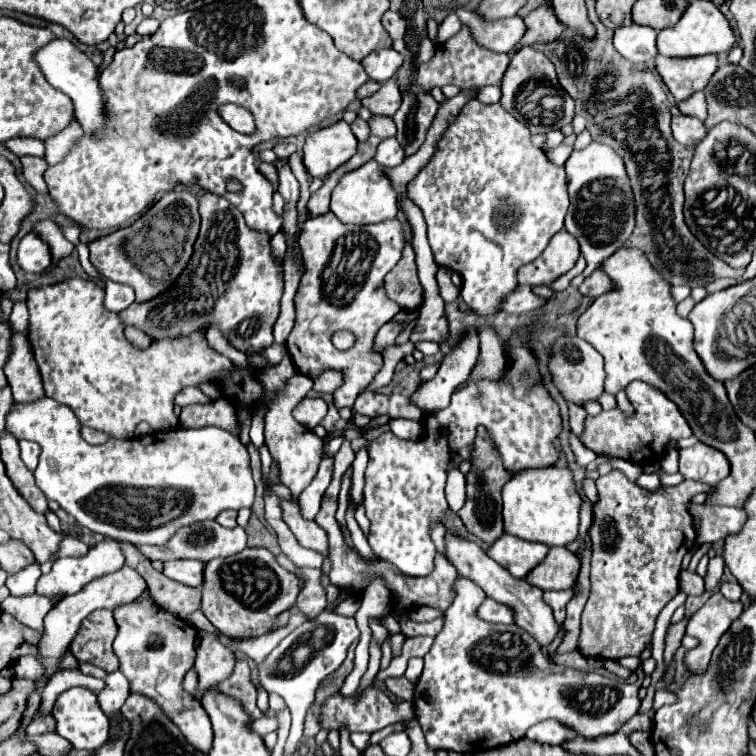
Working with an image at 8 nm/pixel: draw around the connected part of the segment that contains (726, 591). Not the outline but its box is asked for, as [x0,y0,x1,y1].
[720,582,742,600]

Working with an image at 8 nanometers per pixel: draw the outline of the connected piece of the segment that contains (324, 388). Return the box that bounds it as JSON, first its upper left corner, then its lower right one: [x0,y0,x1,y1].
[313,370,340,394]

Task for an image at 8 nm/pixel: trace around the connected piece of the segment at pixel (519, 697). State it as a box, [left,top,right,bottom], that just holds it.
[414,576,640,754]

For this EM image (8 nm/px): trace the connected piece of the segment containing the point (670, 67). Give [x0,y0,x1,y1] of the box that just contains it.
[654,54,718,102]

